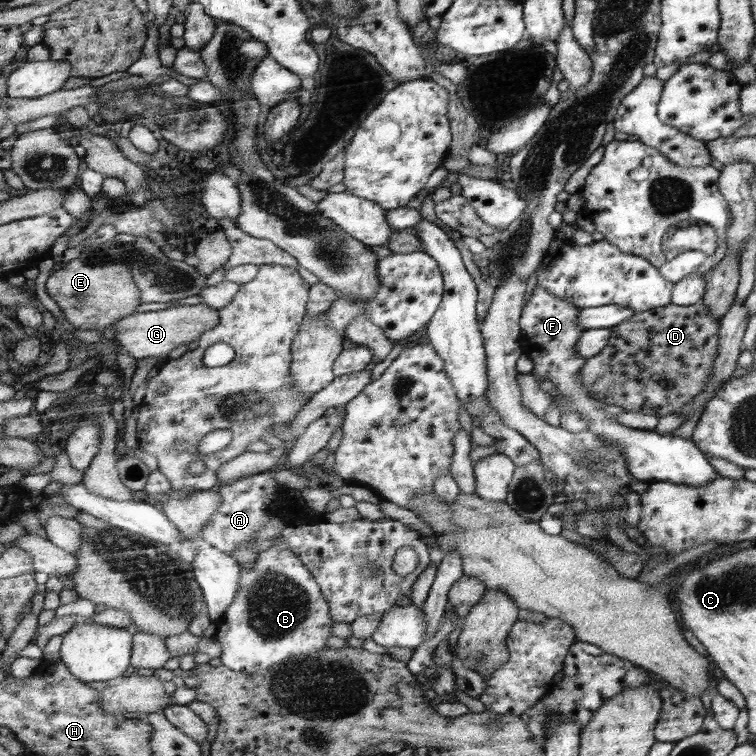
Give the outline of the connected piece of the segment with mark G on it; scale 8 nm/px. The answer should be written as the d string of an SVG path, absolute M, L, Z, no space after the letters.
M204 303L194 305L174 305L164 310L136 312L115 322L115 342L122 344L122 351L132 358L156 358L167 355L182 344L198 340L200 335L219 324L219 310Z

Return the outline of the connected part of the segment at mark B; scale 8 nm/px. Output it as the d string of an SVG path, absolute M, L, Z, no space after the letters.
M286 543L257 554L253 568L240 568L238 594L220 618L214 636L221 644L223 666L246 674L264 672L291 656L306 657L323 650L334 622L320 585Z

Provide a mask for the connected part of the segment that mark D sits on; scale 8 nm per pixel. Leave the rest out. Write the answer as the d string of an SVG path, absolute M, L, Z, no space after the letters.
M702 302L691 304L690 306L682 306L674 303L667 304L663 307L656 307L647 311L636 312L634 316L631 316L628 320L618 323L612 329L611 338L607 346L599 352L598 355L591 356L585 362L585 366L580 370L579 379L589 388L589 393L596 399L604 401L606 404L615 404L616 406L622 406L626 411L641 412L644 414L651 414L659 418L670 415L689 406L690 400L696 398L700 394L703 394L705 388L708 387L709 380L712 379L713 368L716 367L717 355L720 355L720 332L719 332L720 320L716 315L713 315L709 308Z

